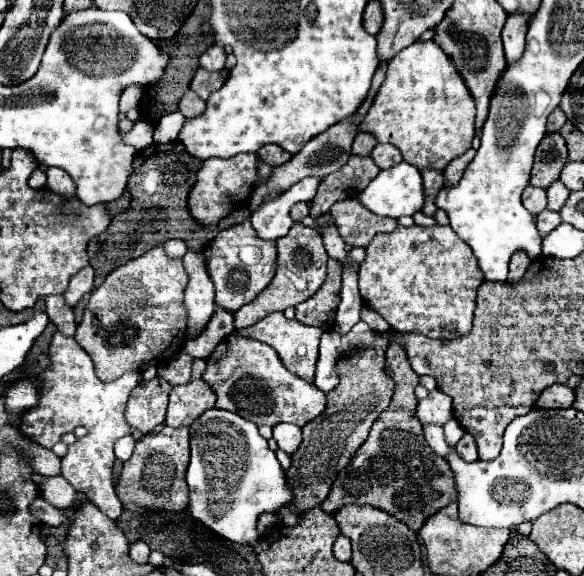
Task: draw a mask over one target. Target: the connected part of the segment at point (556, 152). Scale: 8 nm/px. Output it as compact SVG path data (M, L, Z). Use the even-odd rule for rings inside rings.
M559 133L545 135L535 153L535 165L531 171L531 185L547 189L559 179L563 165L567 163L567 145Z

